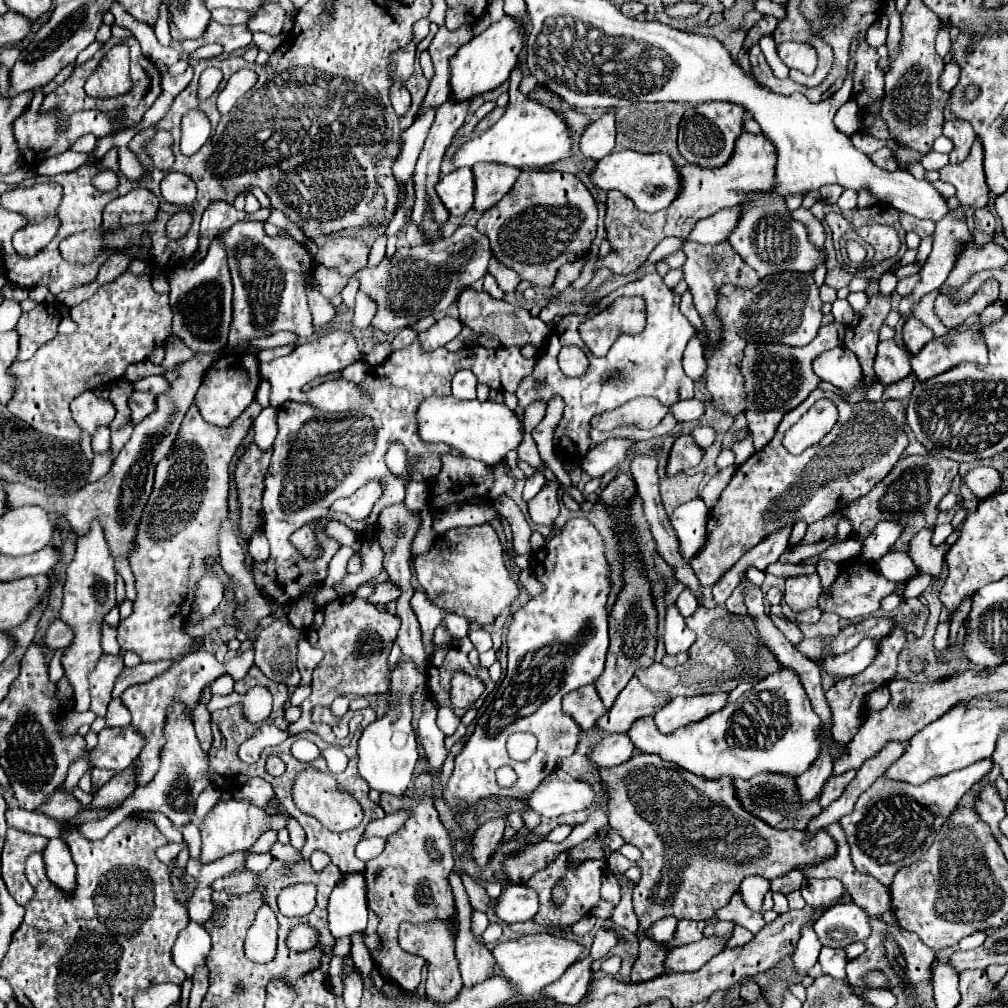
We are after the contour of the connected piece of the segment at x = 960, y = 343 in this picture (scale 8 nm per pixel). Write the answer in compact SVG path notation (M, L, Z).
M957 327L949 329L943 337L935 337L921 353L911 357L911 367L919 381L941 375L959 363L987 363L987 347L979 327L965 331Z

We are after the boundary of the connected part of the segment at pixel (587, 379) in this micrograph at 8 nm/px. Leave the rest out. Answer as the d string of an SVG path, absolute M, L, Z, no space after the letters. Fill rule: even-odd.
M657 273L645 275L633 283L627 283L619 289L615 289L613 293L609 293L607 297L599 299L595 307L607 307L613 299L621 297L621 295L645 295L645 299L649 299L649 323L645 325L643 333L629 337L629 335L621 335L621 339L617 339L617 343L613 343L613 347L609 349L609 353L605 357L595 357L593 353L587 351L587 347L581 343L581 337L577 335L577 323L581 323L581 319L585 319L585 315L579 313L567 313L561 317L561 321L555 327L555 335L557 339L547 339L547 347L545 347L545 355L539 357L535 371L529 379L525 379L525 383L521 383L521 387L517 389L517 399L519 399L519 407L525 409L529 403L533 403L537 397L543 401L549 401L553 395L561 395L565 399L565 413L563 419L557 425L555 431L555 449L567 459L567 461L581 461L585 457L585 451L591 445L597 445L609 437L631 437L631 439L651 439L657 435L665 435L669 431L673 431L673 427L677 425L677 419L673 417L673 413L667 413L663 417L663 421L645 431L639 429L635 425L623 425L619 429L613 431L597 431L595 427L591 427L591 419L595 415L601 415L605 411L617 409L623 403L627 403L633 397L639 395L647 395L647 397L657 397L663 405L671 407L675 403L679 403L683 397L683 383L685 383L685 391L689 391L689 399L693 399L693 381L685 375L683 367L681 367L681 359L683 359L683 351L687 347L687 343L697 335L697 329L687 321L687 317L679 311L679 295L667 287L663 283L663 277ZM561 345L577 345L589 359L589 369L587 373L583 373L581 377L565 377L561 375L561 369L557 365L557 355Z

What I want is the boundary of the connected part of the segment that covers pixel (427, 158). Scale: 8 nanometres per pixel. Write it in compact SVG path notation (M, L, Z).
M449 95L449 99L437 109L435 123L433 123L433 127L431 127L431 131L429 131L429 137L427 137L427 141L425 141L425 147L423 147L423 151L421 151L421 155L419 155L417 165L415 165L415 193L417 193L417 199L415 199L415 207L413 207L411 219L413 219L413 223L417 223L417 225L421 225L423 213L425 213L425 209L427 209L427 203L425 203L427 197L429 197L431 203L433 203L433 217L435 217L435 221L439 223L439 227L449 219L449 211L445 211L445 207L439 203L439 197L437 197L437 193L435 193L433 187L435 187L435 183L437 183L437 179L439 179L439 167L441 167L443 155L445 155L447 147L451 145L451 139L453 139L455 131L463 125L463 121L465 121L465 117L467 117L467 113L469 113L469 105L471 105L471 99L467 99L467 101L453 101L451 95Z

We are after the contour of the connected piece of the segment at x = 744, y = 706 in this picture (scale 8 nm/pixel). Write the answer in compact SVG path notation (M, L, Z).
M785 667L761 679L735 703L729 703L721 711L697 723L679 727L671 735L663 735L657 729L653 717L649 717L633 723L629 737L641 751L659 755L661 759L705 779L751 779L757 773L799 777L821 755L823 741L829 745L827 749L833 761L847 753L847 747L835 743L827 729L823 729L823 723L813 711L797 673Z

